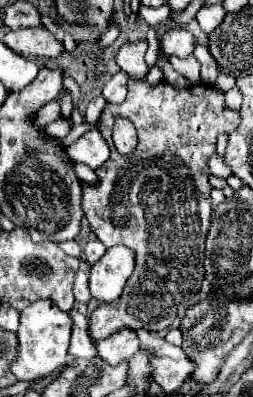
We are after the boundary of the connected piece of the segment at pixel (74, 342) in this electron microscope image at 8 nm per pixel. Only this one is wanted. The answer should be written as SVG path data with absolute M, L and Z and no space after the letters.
M73 309L71 313L73 319L73 333L71 333L71 347L69 347L69 355L73 359L89 359L89 357L97 357L97 349L95 349L95 341L89 335L89 319L85 315L79 315L77 309Z

